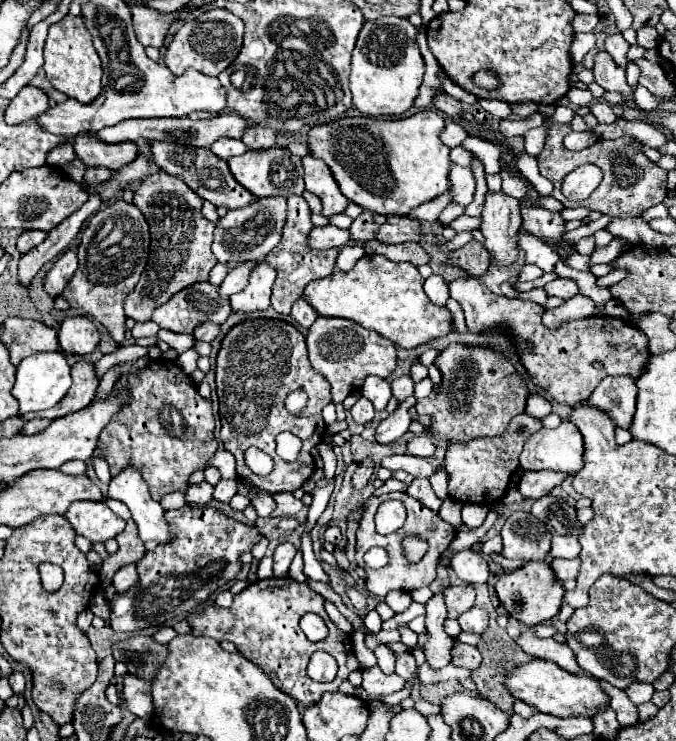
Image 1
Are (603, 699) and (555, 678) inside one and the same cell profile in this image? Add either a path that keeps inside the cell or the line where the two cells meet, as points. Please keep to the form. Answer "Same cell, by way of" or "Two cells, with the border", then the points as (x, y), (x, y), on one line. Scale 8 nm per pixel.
Same cell, by way of (579, 695)

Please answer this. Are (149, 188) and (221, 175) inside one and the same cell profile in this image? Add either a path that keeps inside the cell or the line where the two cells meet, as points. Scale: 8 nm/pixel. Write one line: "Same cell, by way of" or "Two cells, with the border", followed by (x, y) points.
Two cells, with the border (157, 169), (165, 170), (165, 172), (177, 176), (178, 179), (183, 180), (193, 192), (196, 192), (204, 200)

